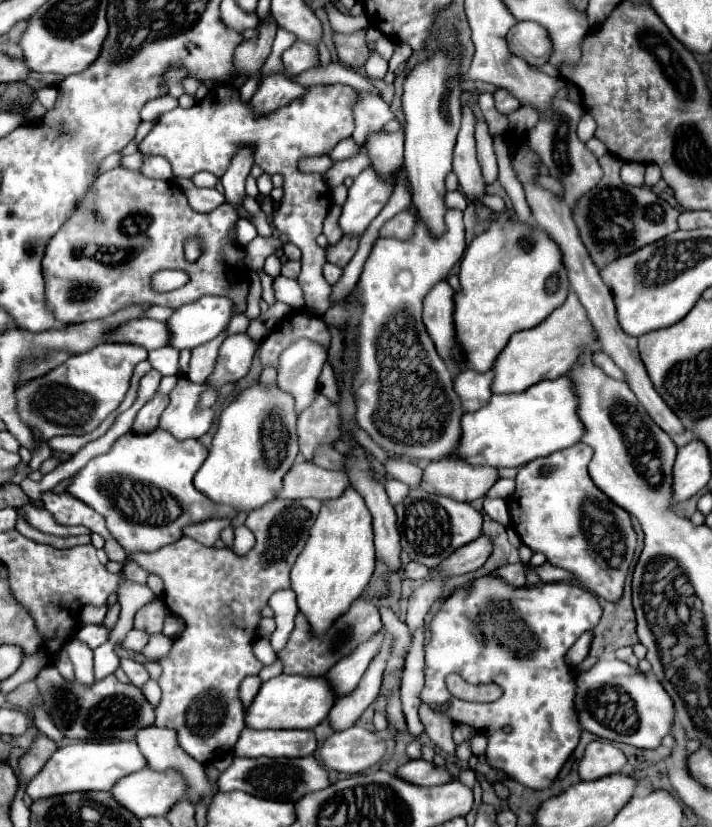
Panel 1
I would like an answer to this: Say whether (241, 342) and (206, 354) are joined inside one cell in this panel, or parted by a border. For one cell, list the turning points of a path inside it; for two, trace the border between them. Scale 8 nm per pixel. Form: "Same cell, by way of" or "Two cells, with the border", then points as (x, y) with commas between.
Two cells, with the border (206, 384), (209, 377), (214, 373), (219, 349), (223, 341), (228, 337)

